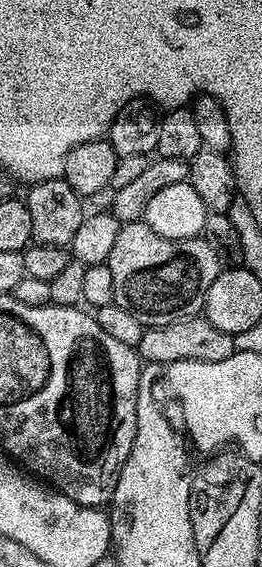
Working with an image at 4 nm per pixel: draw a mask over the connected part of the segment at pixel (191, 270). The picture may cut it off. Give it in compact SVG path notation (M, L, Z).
M145 221L120 226L107 264L109 273L113 273L116 305L129 309L129 313L133 313L144 328L169 325L169 321L200 314L209 285L217 281L221 270L221 261L206 239L161 237L161 233L157 233Z

